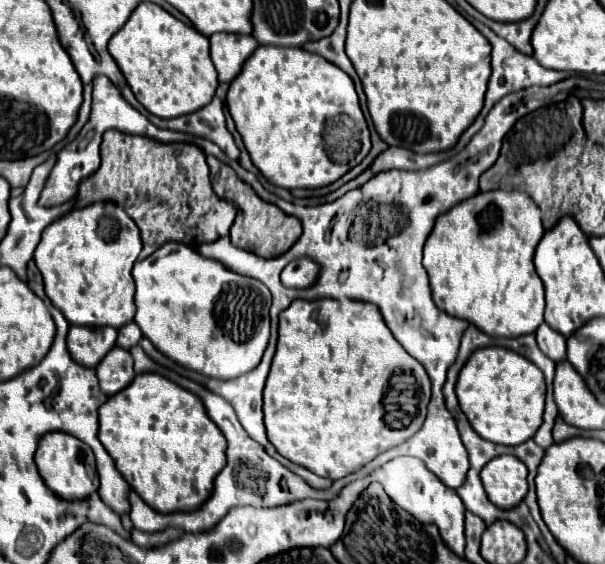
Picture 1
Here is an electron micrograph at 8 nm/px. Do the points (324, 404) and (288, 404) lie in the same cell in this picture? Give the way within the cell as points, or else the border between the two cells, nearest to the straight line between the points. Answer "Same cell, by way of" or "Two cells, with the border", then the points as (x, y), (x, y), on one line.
Same cell, by way of (295, 398)

